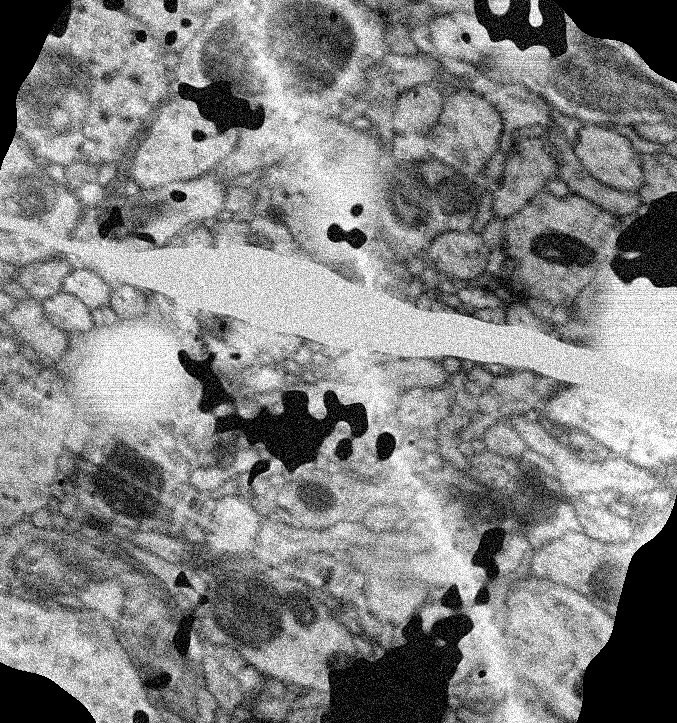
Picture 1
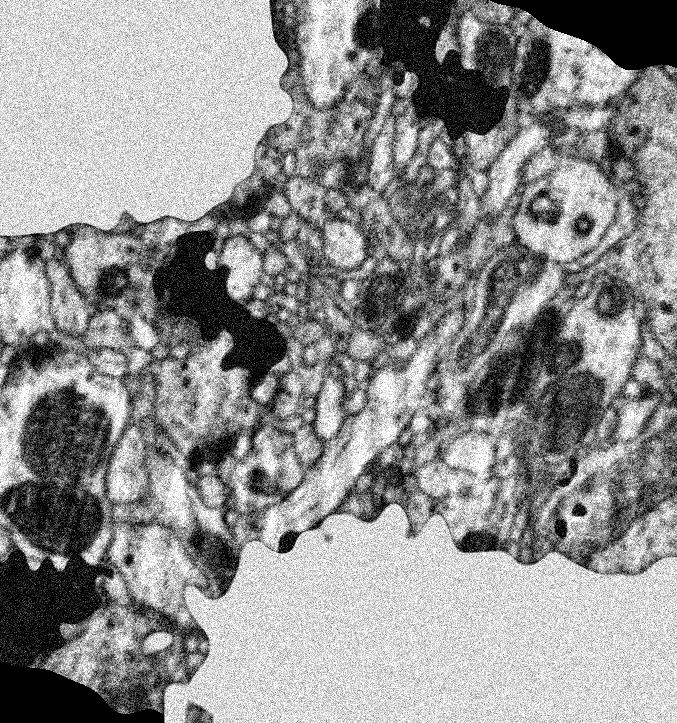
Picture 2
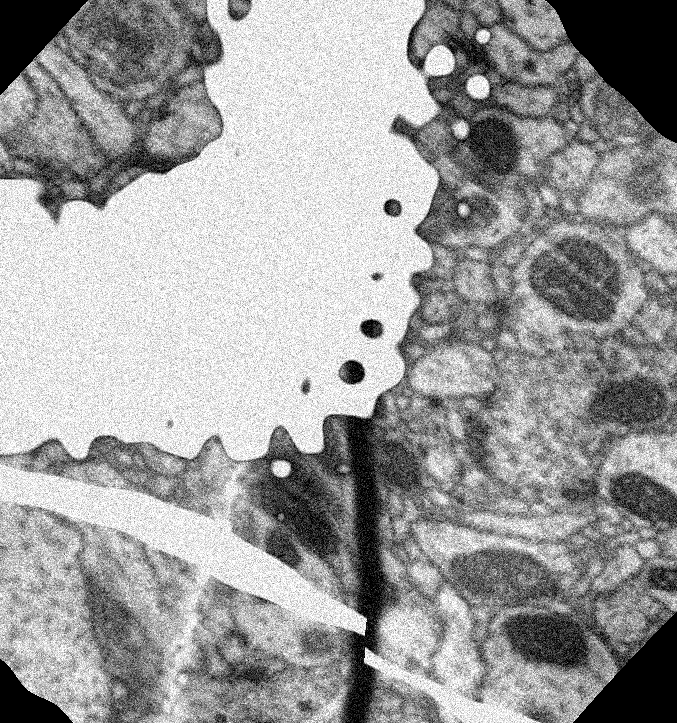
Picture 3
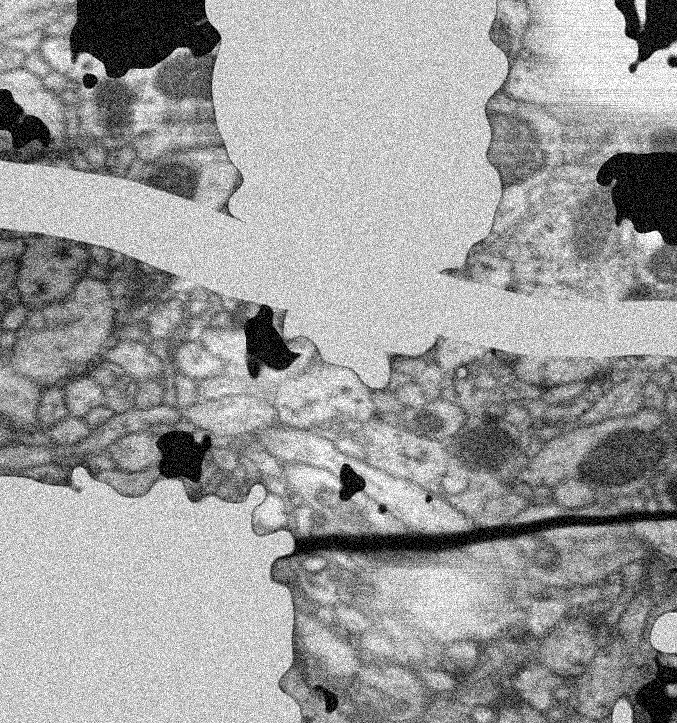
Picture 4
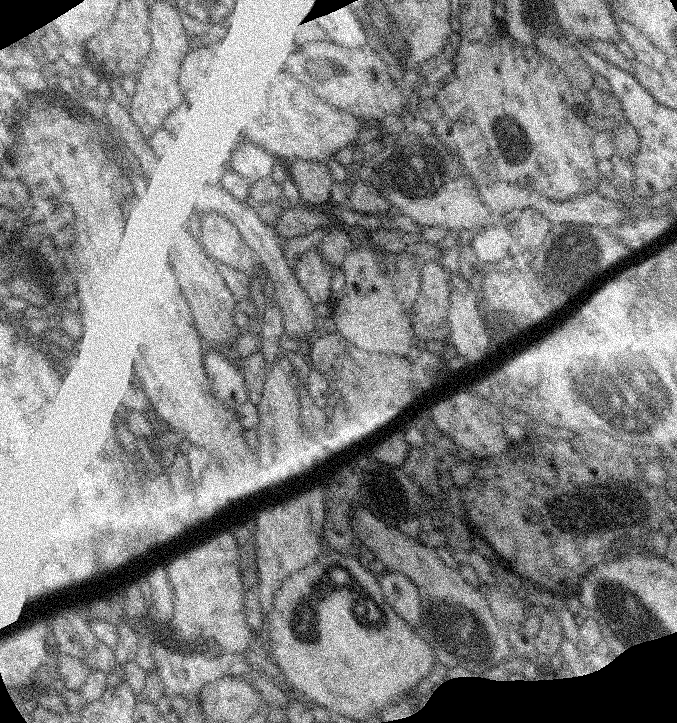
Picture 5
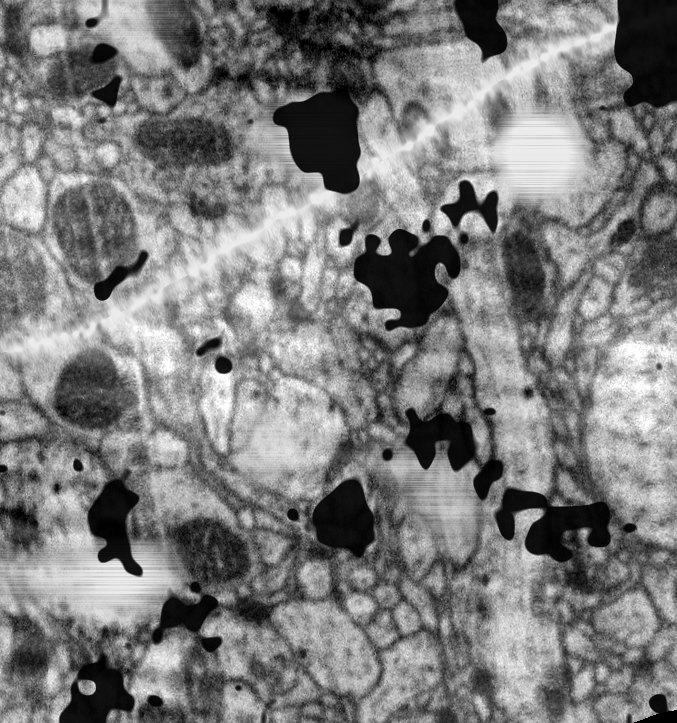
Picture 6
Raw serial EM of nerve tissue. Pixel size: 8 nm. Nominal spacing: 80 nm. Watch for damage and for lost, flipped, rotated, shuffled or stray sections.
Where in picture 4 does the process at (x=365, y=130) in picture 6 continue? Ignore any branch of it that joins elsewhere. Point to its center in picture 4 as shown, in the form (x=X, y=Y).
(x=572, y=494)

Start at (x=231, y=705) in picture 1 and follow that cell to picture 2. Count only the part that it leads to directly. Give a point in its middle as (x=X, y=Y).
(x=632, y=416)

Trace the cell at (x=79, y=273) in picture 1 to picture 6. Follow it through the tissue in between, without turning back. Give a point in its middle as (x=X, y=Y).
(x=361, y=606)

